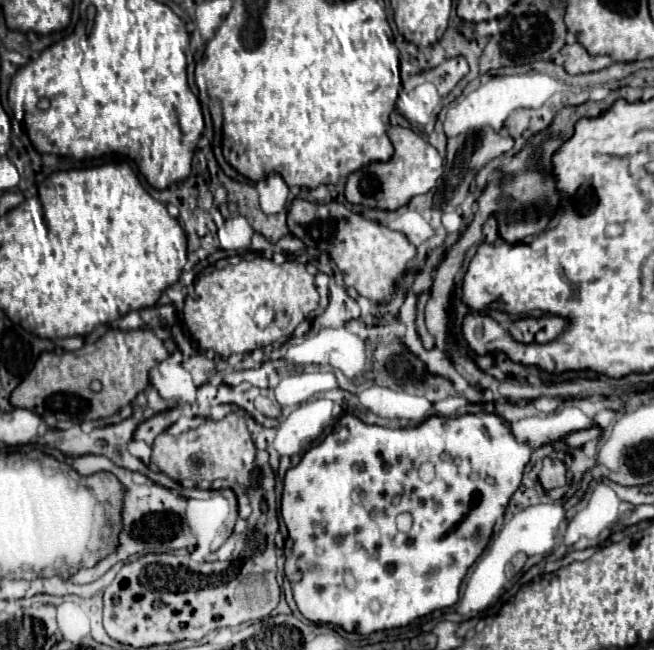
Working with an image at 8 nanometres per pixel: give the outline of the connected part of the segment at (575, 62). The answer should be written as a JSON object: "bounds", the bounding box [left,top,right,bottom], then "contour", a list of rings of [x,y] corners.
{"bounds":[562,42,612,74],"contour":[[[578,42],[576,44],[566,44],[562,48],[564,56],[564,70],[568,74],[586,74],[586,72],[596,72],[612,64],[608,56],[592,56],[588,54]]]}

